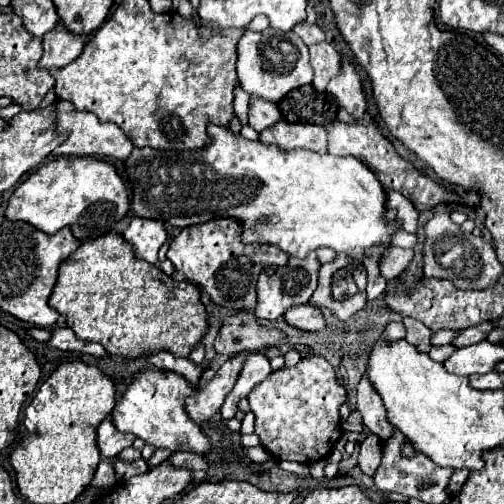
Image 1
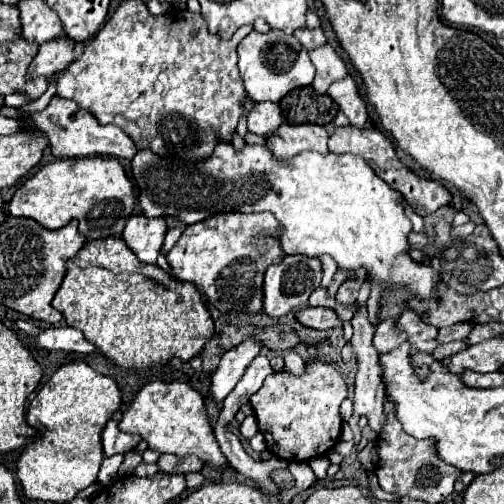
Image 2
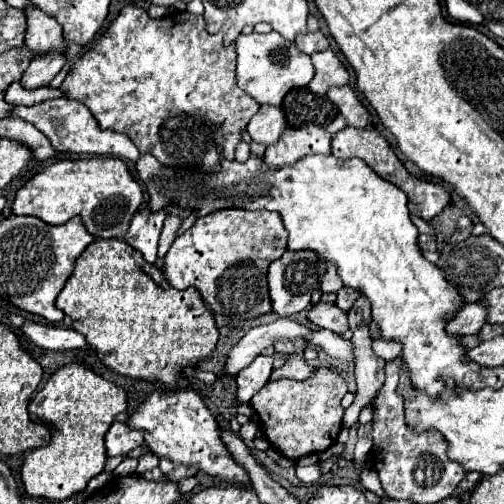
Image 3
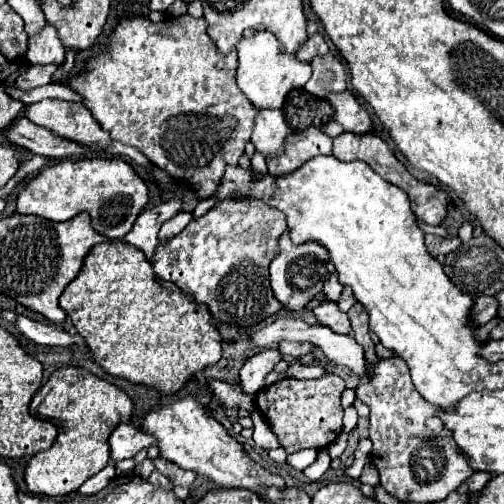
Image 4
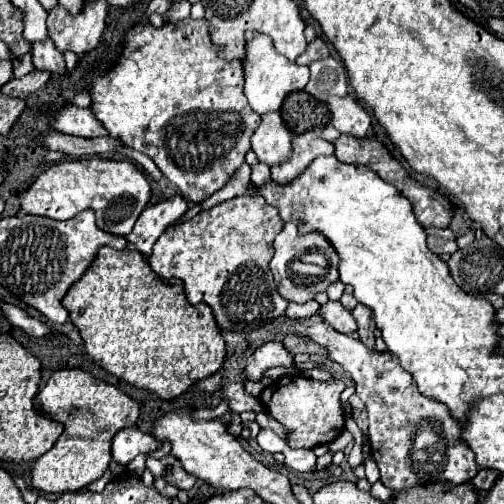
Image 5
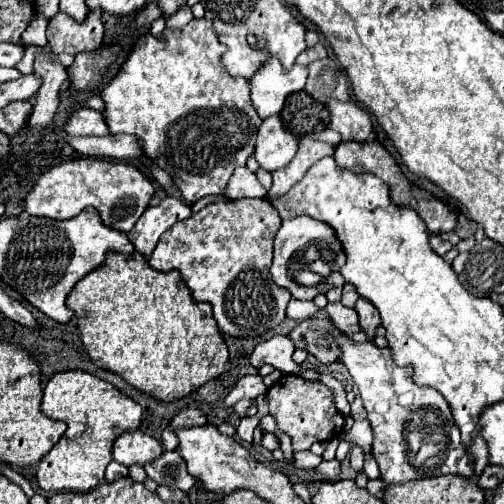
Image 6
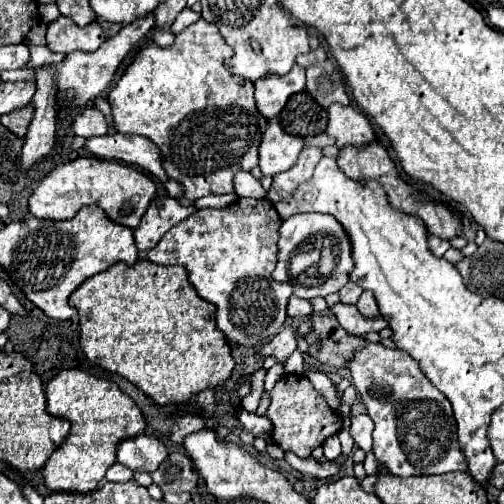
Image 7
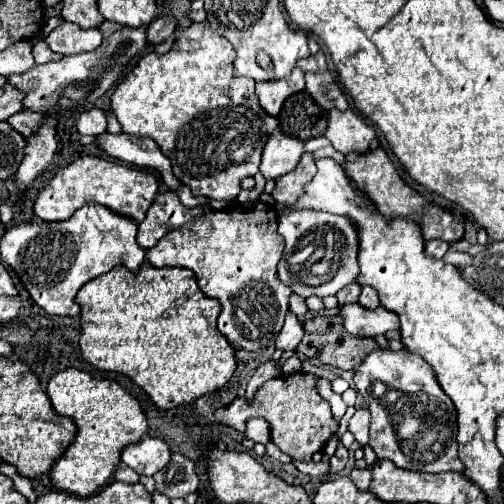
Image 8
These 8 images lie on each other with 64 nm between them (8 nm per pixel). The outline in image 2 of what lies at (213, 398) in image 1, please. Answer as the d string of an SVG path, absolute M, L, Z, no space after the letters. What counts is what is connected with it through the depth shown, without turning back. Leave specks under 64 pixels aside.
M248 336L242 344L224 352L216 372L212 374L212 386L210 386L212 398L224 400L240 380L242 372L248 368L248 364L260 354L260 350L262 342L256 336Z

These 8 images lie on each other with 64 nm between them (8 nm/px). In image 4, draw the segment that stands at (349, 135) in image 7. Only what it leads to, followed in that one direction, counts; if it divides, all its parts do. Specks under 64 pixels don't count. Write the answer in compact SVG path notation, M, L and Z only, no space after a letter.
M350 90L340 94L330 94L328 102L334 108L334 120L344 128L344 132L354 132L354 134L370 132L372 128L370 114L356 102Z

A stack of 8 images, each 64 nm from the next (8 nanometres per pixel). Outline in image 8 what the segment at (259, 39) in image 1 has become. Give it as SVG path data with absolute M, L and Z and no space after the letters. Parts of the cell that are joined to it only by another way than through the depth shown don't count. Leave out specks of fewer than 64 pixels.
M294 68L292 74L282 80L256 82L256 96L260 100L260 106L270 116L278 116L284 100L292 94L302 92L302 90L304 90L304 72L300 68Z

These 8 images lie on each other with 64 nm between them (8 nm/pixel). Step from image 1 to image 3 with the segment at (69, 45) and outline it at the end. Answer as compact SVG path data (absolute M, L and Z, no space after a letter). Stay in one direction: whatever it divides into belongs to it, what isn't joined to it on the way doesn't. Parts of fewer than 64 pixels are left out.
M48 56L48 60L32 60L26 72L22 74L22 88L40 88L48 86L50 80L60 72L64 66L66 58L64 56Z

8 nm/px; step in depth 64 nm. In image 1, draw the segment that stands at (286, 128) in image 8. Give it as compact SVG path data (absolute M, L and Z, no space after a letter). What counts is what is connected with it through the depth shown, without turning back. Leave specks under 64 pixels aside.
M302 86L298 90L288 92L278 108L282 118L288 122L308 122L318 126L330 126L336 120L338 104L328 92L316 92L312 86Z

